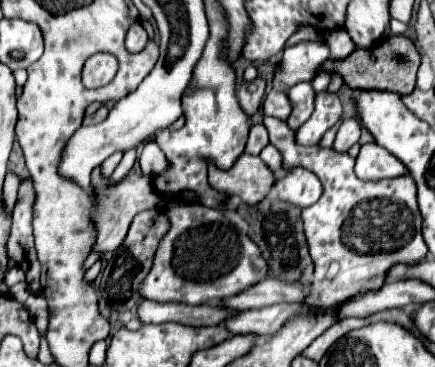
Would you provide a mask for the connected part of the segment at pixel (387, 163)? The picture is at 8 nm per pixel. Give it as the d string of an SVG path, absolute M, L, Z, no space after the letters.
M369 142L369 144L363 144L359 150L359 156L355 162L355 174L361 180L381 180L381 178L393 178L393 176L407 174L407 170L383 146Z

